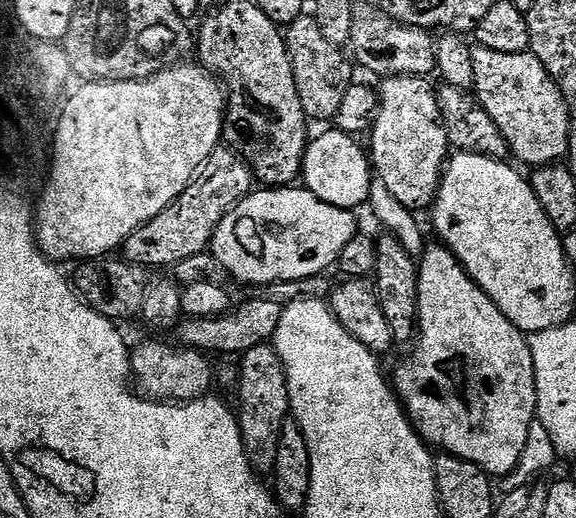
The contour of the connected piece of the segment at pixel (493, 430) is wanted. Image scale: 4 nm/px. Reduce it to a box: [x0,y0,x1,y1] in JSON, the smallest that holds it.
[391,244,537,478]

